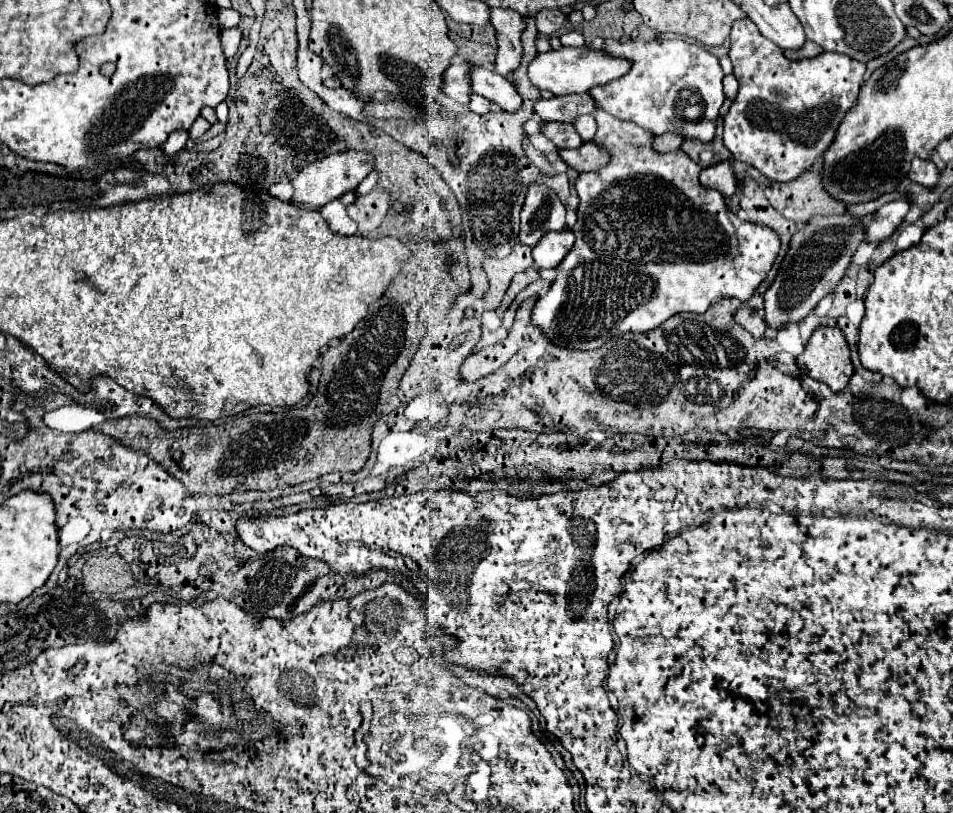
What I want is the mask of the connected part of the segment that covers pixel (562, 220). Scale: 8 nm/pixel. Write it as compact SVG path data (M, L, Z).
M540 183L528 185L524 207L520 213L518 241L534 247L548 231L562 231L566 227L566 207L558 195Z

